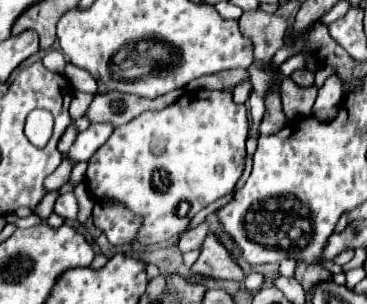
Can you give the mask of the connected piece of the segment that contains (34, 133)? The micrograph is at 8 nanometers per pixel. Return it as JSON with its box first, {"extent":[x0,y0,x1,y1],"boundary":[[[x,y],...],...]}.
{"extent":[26,109,53,148],"boundary":[[[36,109],[28,115],[26,121],[26,135],[28,139],[34,143],[34,146],[42,148],[49,141],[52,135],[53,117],[44,111],[44,109]]]}

